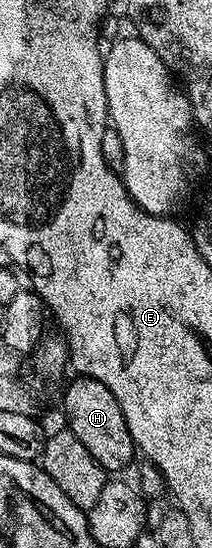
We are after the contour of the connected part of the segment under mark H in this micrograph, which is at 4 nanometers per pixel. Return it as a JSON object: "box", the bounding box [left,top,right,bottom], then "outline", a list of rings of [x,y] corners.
{"box":[63,376,137,472],"outline":[[[82,376],[72,377],[68,384],[67,391],[63,394],[63,410],[67,413],[66,425],[89,448],[89,456],[101,464],[101,468],[108,472],[123,470],[134,458],[137,458],[137,447],[133,436],[129,432],[129,424],[125,424],[125,416],[121,412],[121,404],[101,384],[92,378]]]}

